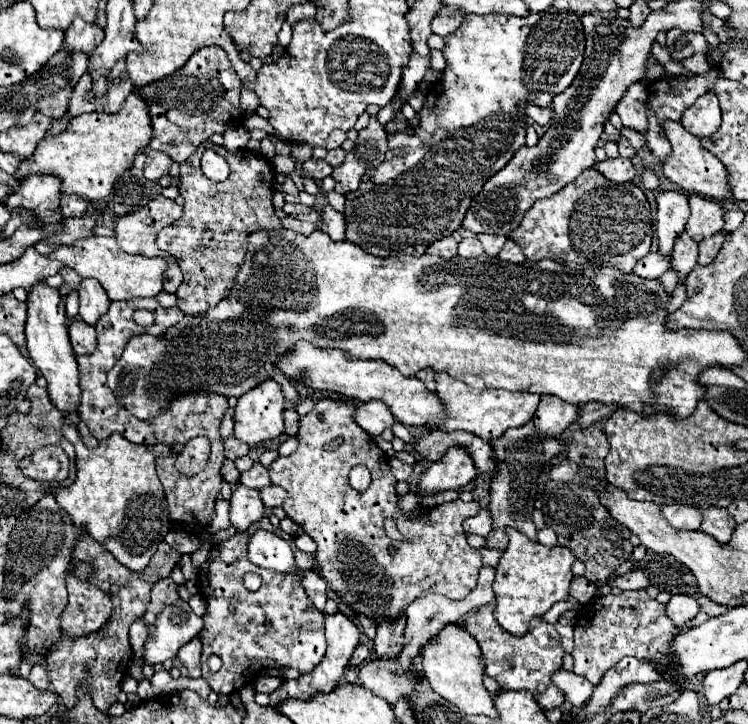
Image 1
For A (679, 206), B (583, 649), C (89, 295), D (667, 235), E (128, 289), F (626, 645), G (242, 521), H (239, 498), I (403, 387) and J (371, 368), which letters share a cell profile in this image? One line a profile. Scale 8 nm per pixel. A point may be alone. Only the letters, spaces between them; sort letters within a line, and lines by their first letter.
A D
B F
C
E
G H
I J

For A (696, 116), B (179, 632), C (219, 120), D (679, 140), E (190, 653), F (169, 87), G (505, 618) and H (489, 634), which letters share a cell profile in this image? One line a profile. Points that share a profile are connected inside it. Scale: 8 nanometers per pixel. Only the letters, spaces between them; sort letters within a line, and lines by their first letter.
A
B
C F
D
E
G
H

